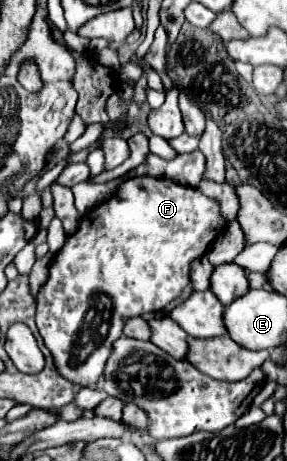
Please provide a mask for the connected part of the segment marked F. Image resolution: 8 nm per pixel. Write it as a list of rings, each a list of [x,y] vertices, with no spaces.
[[[165,177],[127,179],[111,199],[83,215],[77,231],[67,237],[65,245],[49,263],[49,277],[37,295],[35,323],[45,347],[53,355],[57,373],[79,387],[99,389],[111,345],[121,337],[121,323],[129,317],[159,311],[179,297],[189,283],[189,263],[209,249],[225,225],[215,199],[205,197],[199,189],[179,185]]]

